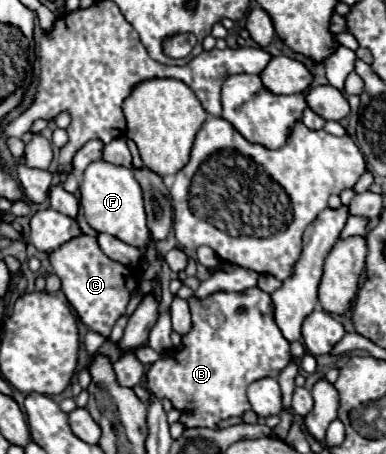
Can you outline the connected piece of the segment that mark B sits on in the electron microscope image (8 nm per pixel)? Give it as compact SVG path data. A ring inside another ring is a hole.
M258 287L242 293L212 293L210 297L188 299L192 311L192 329L182 337L184 349L162 355L148 371L148 387L156 397L168 397L176 409L182 411L180 421L186 427L216 427L218 421L228 417L240 417L248 411L246 387L264 377L278 377L290 363L290 343L282 337L282 331L274 323L274 303L270 295Z

